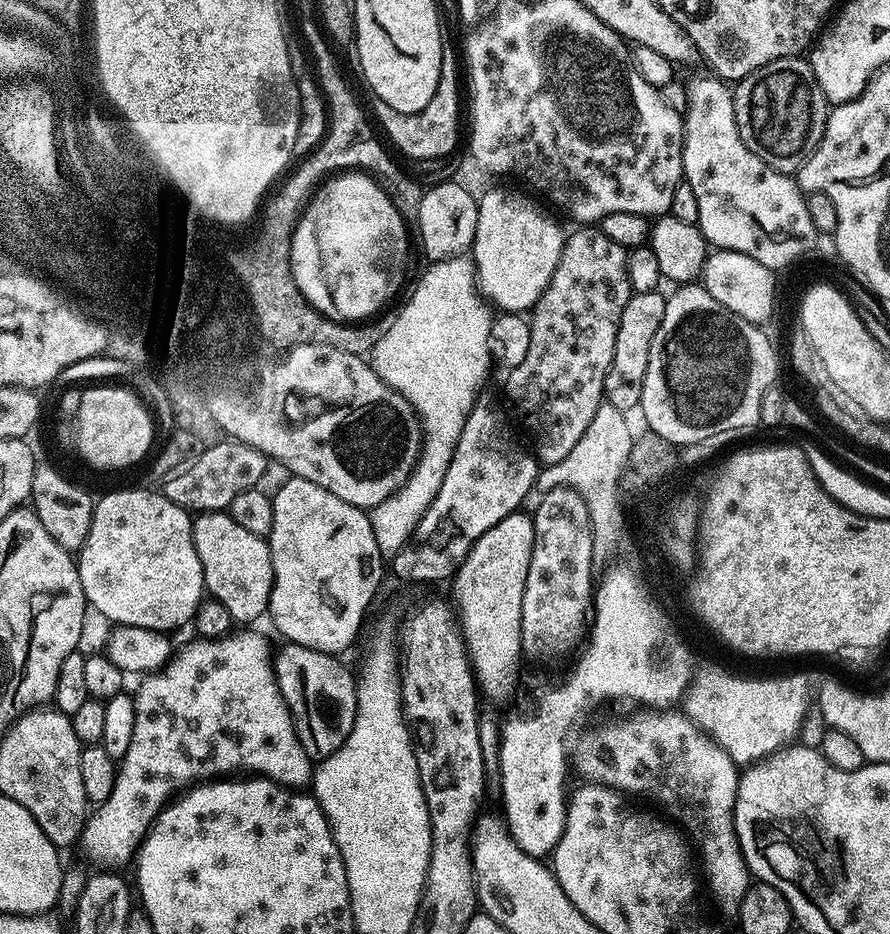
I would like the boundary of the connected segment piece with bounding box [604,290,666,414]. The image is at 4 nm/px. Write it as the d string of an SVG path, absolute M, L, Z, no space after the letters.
M663 291L633 292L626 302L626 310L622 310L622 318L618 322L618 338L614 338L614 358L604 383L604 400L620 407L622 413L639 409L642 398L642 386L646 382L646 366L650 366L650 342L654 342L654 334L658 334L658 326L662 326L662 314L666 314L666 296Z

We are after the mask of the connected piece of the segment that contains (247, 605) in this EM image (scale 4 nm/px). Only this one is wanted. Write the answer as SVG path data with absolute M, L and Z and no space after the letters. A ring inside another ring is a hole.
M220 520L220 524L216 524L216 532L200 532L200 536L204 536L204 540L200 540L200 551L197 554L202 562L204 586L207 595L213 601L220 603L237 625L248 626L251 625L248 624L251 620L258 619L260 615L263 617L268 610L272 593L272 579L274 578L272 551L269 550L268 541L263 536L250 534L237 525L228 528L228 532L220 532L220 528L224 528L224 520ZM232 544L236 544L236 556L232 556Z

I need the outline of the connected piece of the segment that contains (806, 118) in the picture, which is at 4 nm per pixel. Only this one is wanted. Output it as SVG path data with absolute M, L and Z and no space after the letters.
M795 56L770 62L744 77L735 85L732 105L738 134L745 146L758 158L762 158L766 166L789 174L796 174L822 142L830 111L830 102L824 97L822 86L818 86L814 78L811 63L807 59Z

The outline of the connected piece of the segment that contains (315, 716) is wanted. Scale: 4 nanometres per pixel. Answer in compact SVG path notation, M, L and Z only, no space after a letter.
M290 642L290 662L296 668L296 676L288 676L288 672L279 672L276 682L284 700L290 706L304 701L310 716L308 720L308 734L301 740L304 749L313 760L320 757L332 756L345 744L350 730L354 726L357 714L357 679L355 673L339 660L333 653L314 651L313 648L303 647L301 644Z

